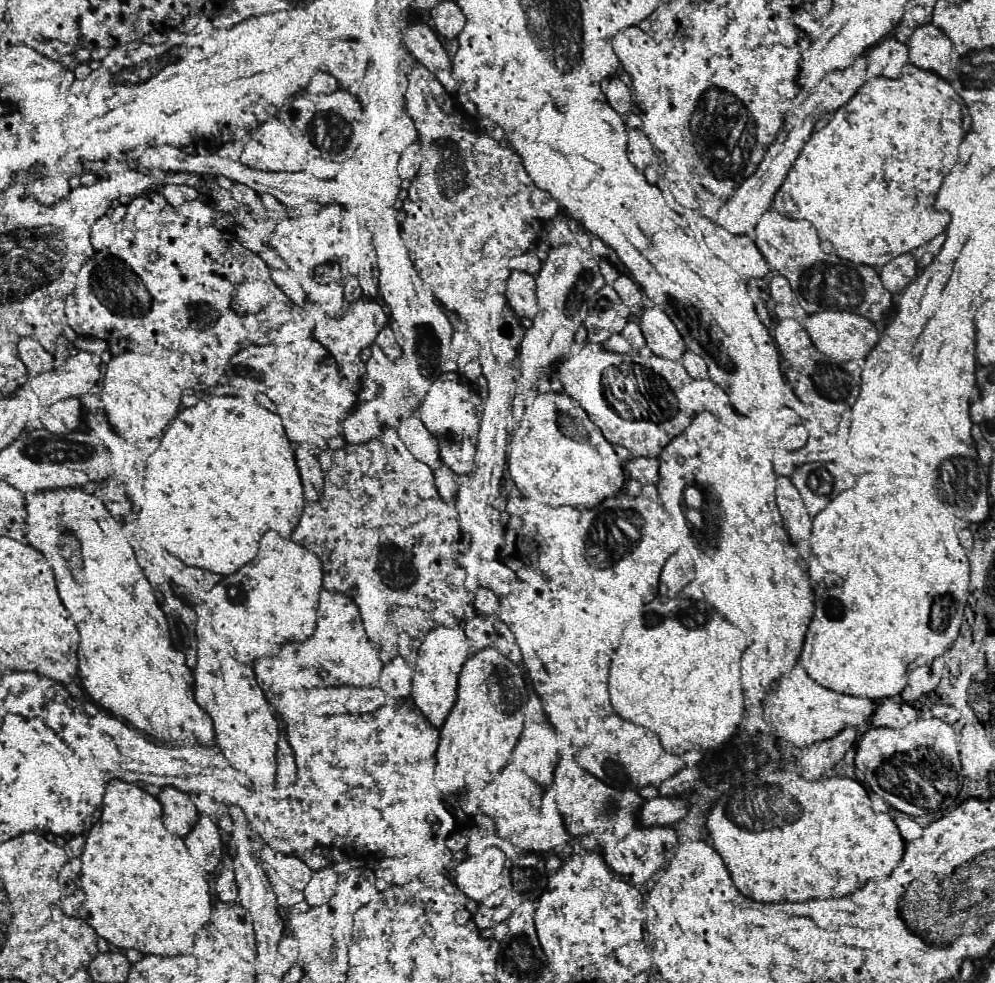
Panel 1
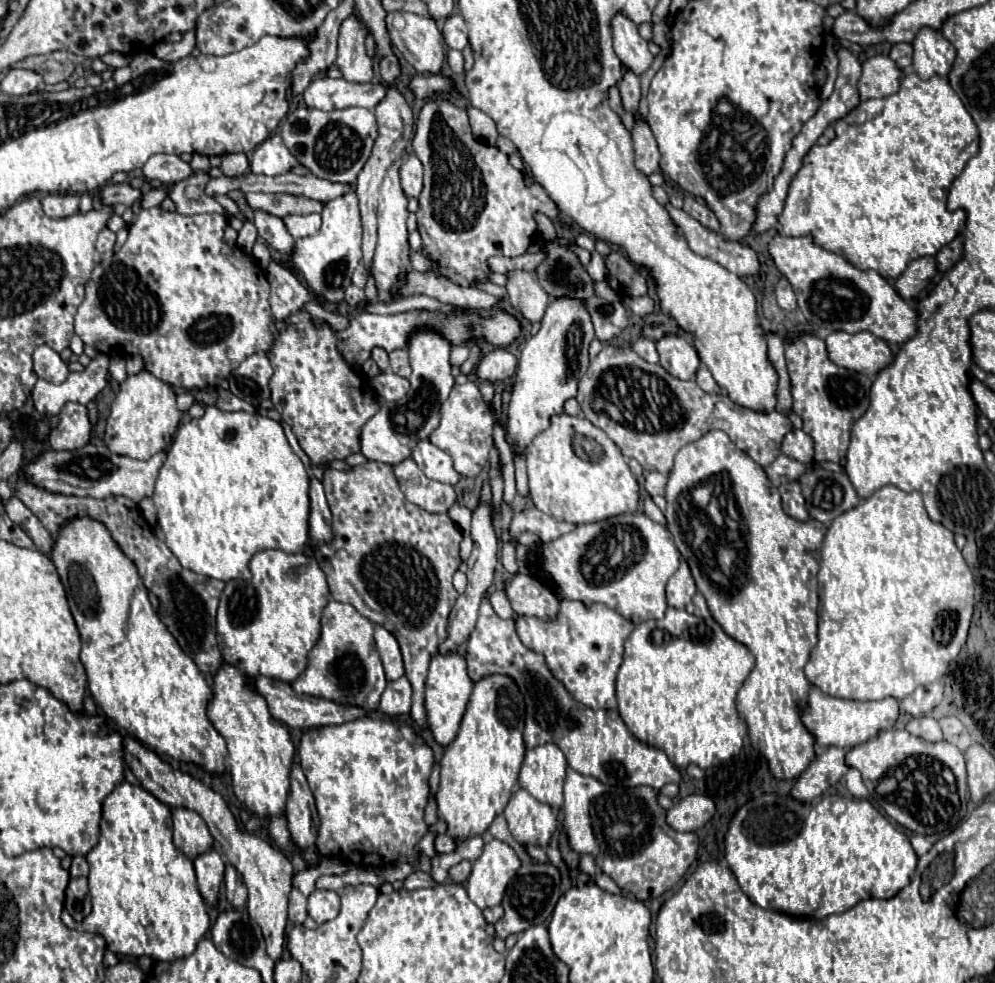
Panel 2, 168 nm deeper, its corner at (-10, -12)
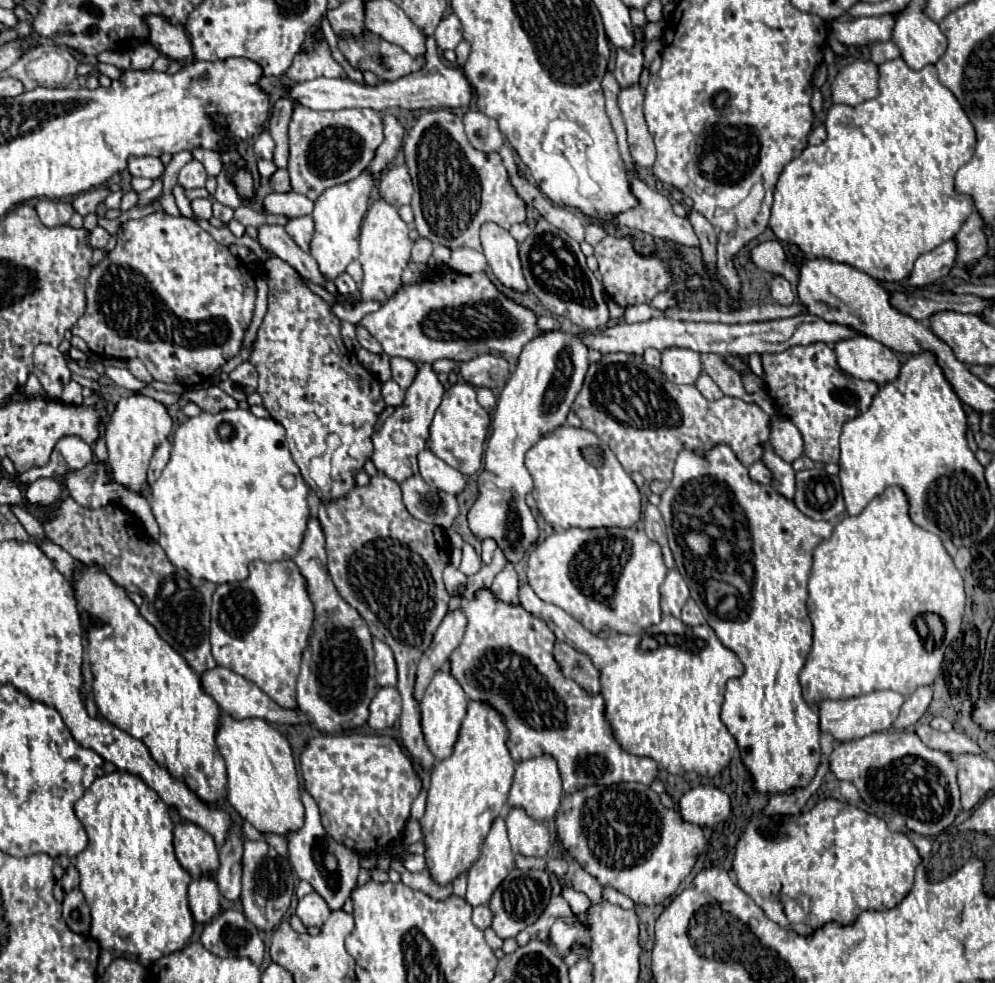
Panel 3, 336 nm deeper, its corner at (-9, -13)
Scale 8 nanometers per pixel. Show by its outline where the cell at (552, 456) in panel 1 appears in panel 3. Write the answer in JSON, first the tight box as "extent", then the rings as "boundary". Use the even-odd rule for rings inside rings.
{"extent":[527,425,641,529],"boundary":[[[561,425],[527,453],[527,469],[533,477],[533,497],[543,519],[555,529],[595,529],[595,527],[633,527],[641,519],[641,495],[631,475],[621,467],[613,451],[589,429]]]}

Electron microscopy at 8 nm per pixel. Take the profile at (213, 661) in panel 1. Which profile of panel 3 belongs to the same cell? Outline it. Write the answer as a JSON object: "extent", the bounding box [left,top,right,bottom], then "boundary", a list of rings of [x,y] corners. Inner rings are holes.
{"extent":[217,715,303,835],"boundary":[[[221,715],[217,747],[227,767],[227,801],[259,833],[287,835],[303,827],[303,803],[291,747],[287,739],[263,719],[233,719]]]}

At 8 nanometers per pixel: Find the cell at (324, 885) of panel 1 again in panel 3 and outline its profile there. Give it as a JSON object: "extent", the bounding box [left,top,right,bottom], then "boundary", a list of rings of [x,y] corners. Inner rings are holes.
{"extent":[295,893,331,927],"boundary":[[[309,893],[301,897],[295,913],[305,927],[321,927],[331,915],[327,903],[317,893]]]}

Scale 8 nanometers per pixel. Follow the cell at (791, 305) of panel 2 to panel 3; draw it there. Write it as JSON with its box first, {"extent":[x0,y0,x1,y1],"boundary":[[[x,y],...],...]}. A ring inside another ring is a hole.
{"extent":[769,277,795,305],"boundary":[[[775,277],[771,281],[769,289],[771,289],[773,301],[779,303],[779,305],[791,305],[795,301],[795,289],[793,289],[793,285],[787,279],[783,279],[783,277]]]}

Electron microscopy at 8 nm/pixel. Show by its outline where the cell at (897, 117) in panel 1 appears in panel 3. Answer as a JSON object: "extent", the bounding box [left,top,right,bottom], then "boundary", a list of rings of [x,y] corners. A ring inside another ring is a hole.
{"extent":[769,59,975,283],"boundary":[[[891,59],[891,61],[877,65],[877,71],[879,71],[879,95],[875,99],[869,99],[855,107],[831,105],[827,109],[827,119],[825,119],[827,139],[817,147],[807,147],[797,159],[787,163],[787,167],[779,175],[777,187],[775,187],[769,227],[773,229],[773,233],[777,235],[779,241],[797,245],[805,255],[819,257],[819,259],[831,259],[837,263],[847,263],[847,265],[871,275],[873,279],[877,279],[881,283],[893,283],[893,281],[903,281],[909,277],[913,263],[919,255],[929,253],[937,245],[953,239],[957,235],[959,227],[965,223],[965,219],[973,213],[973,207],[975,207],[973,199],[969,195],[961,195],[955,191],[953,177],[955,177],[957,169],[961,165],[965,165],[975,153],[975,129],[973,129],[969,117],[965,115],[965,111],[961,109],[959,101],[955,99],[955,95],[939,83],[935,65],[927,65],[919,71],[915,71],[915,69],[907,67],[907,63],[903,59]]]}

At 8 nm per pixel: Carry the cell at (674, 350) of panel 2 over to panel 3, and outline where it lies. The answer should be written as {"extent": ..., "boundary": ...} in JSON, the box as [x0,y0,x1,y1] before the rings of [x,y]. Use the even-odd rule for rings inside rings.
{"extent":[661,349,701,385],"boundary":[[[665,349],[661,359],[661,371],[671,383],[693,385],[701,373],[701,355],[691,349]]]}

